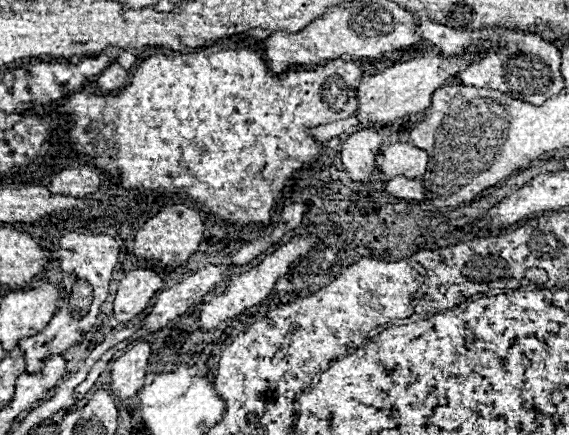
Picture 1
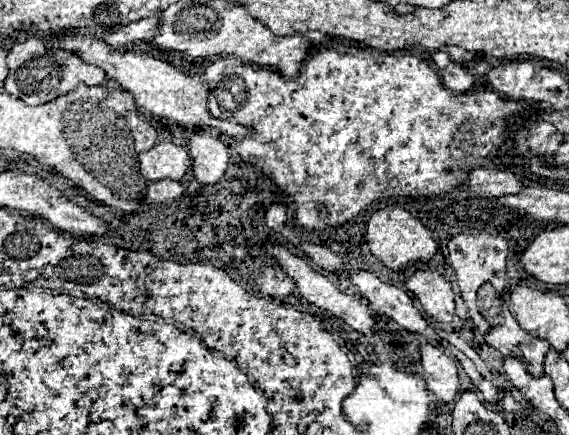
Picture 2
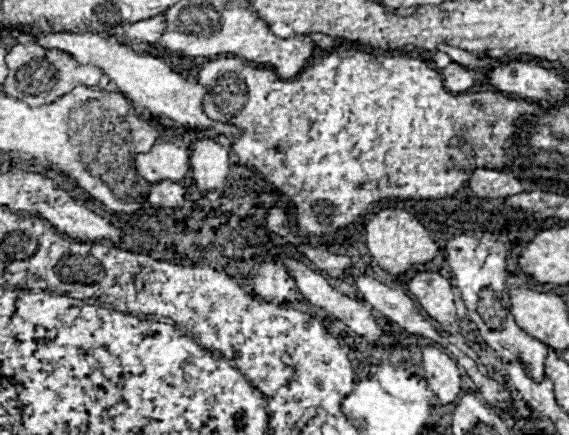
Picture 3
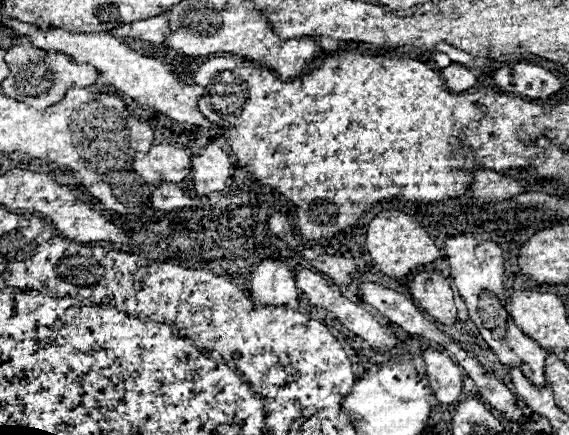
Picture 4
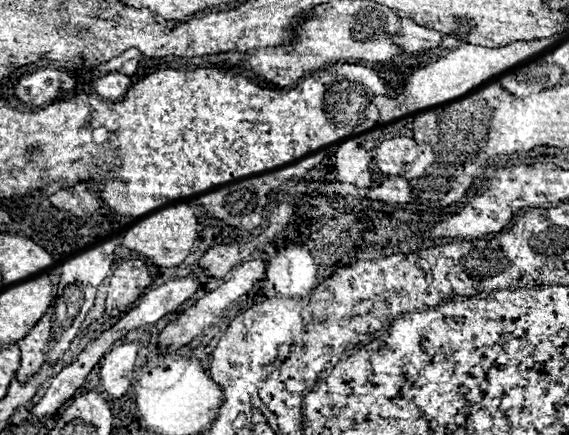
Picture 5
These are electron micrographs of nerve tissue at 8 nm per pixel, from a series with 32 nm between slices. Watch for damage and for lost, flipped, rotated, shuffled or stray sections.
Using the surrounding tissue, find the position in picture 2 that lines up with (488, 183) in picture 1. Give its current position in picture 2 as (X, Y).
(80, 183)

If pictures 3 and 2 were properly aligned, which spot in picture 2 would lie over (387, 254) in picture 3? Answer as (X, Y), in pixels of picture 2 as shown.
(387, 254)

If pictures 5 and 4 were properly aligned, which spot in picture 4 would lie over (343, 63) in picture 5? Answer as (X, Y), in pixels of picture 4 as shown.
(228, 55)

